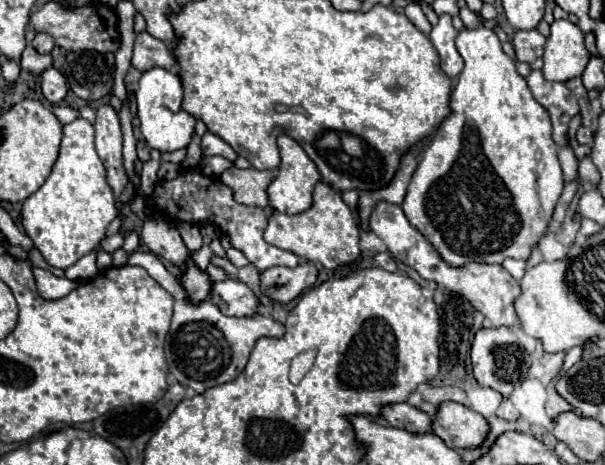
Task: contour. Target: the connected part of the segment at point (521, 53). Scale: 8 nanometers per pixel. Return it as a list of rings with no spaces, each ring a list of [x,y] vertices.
[[[532,29],[532,31],[516,31],[516,35],[514,35],[516,59],[532,63],[534,59],[542,57],[544,43],[546,43],[546,37],[542,33],[538,33],[536,29]]]

